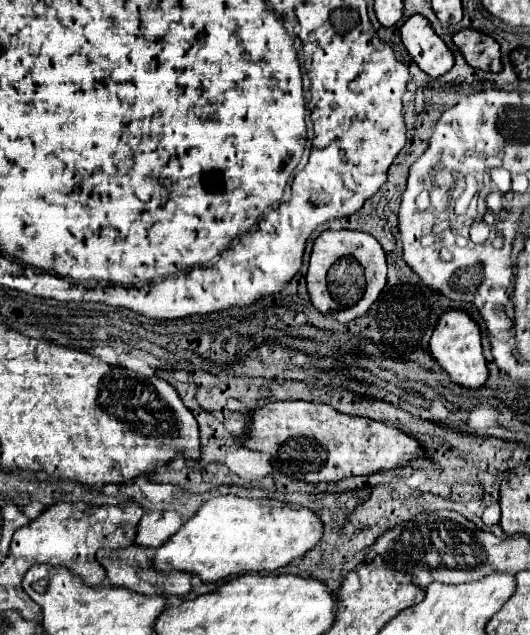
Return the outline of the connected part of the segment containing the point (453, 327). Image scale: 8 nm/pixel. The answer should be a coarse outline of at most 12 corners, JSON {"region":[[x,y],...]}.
{"region":[[449,310],[429,354],[449,380],[479,390],[487,382],[477,322]]}

